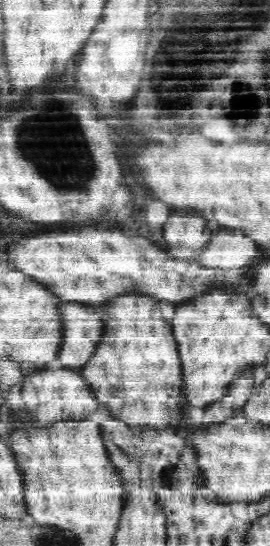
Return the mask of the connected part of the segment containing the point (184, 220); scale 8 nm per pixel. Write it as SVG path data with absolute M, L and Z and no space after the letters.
M194 213L172 214L168 224L164 226L163 236L174 248L206 248L212 238L206 224L210 223Z

